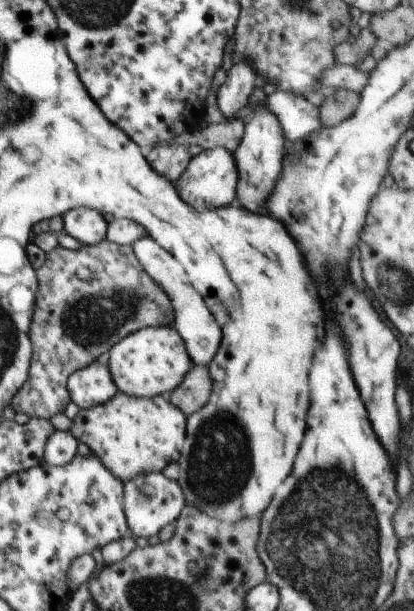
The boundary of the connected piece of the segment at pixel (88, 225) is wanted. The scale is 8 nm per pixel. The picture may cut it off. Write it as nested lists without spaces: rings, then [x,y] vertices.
[[[77,207],[64,213],[64,231],[83,246],[92,246],[106,239],[107,221],[100,211]]]

